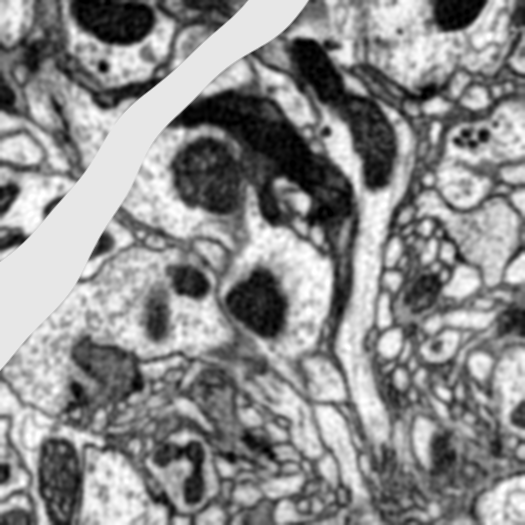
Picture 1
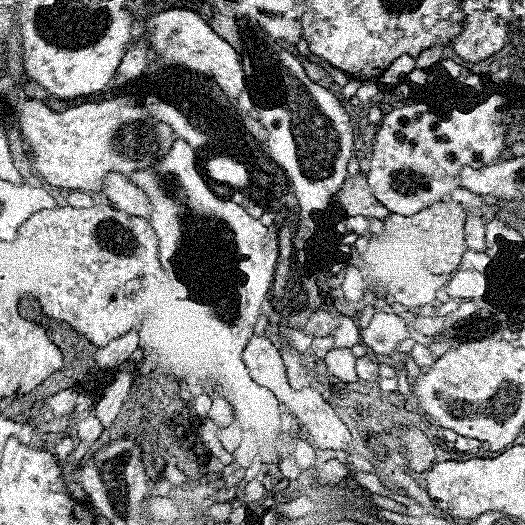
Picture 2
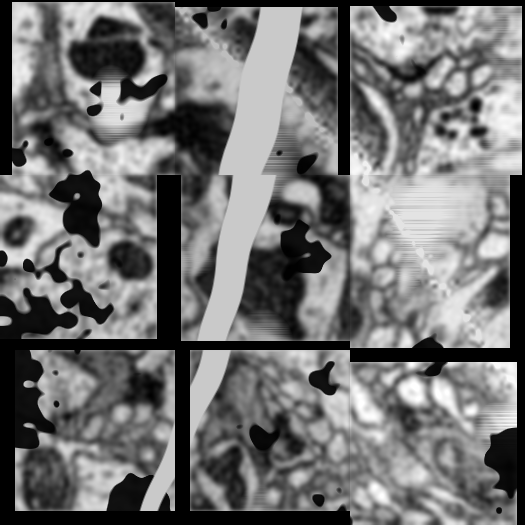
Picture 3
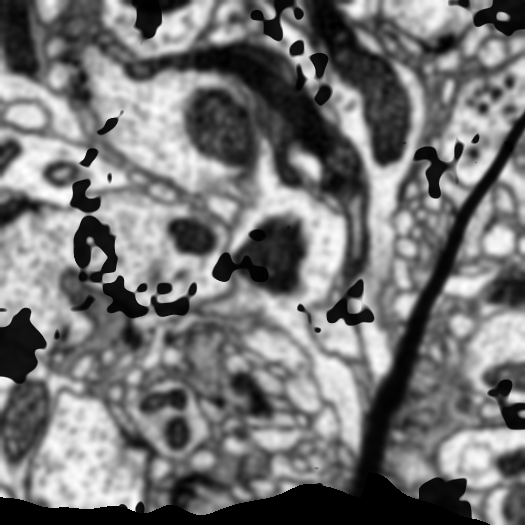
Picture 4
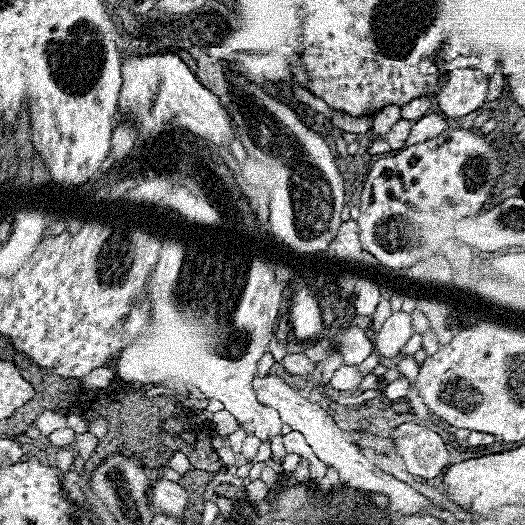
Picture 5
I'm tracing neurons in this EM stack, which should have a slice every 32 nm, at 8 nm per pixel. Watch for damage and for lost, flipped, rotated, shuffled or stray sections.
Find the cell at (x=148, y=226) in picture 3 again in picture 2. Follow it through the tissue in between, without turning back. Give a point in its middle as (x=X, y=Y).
(x=132, y=202)

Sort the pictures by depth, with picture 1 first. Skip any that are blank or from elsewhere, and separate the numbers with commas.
1, 4, 3, 2, 5

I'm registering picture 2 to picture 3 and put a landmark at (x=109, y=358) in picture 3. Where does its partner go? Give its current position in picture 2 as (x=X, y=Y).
(x=73, y=338)

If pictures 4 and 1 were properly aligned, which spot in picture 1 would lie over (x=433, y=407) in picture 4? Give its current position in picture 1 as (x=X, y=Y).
(x=469, y=456)

